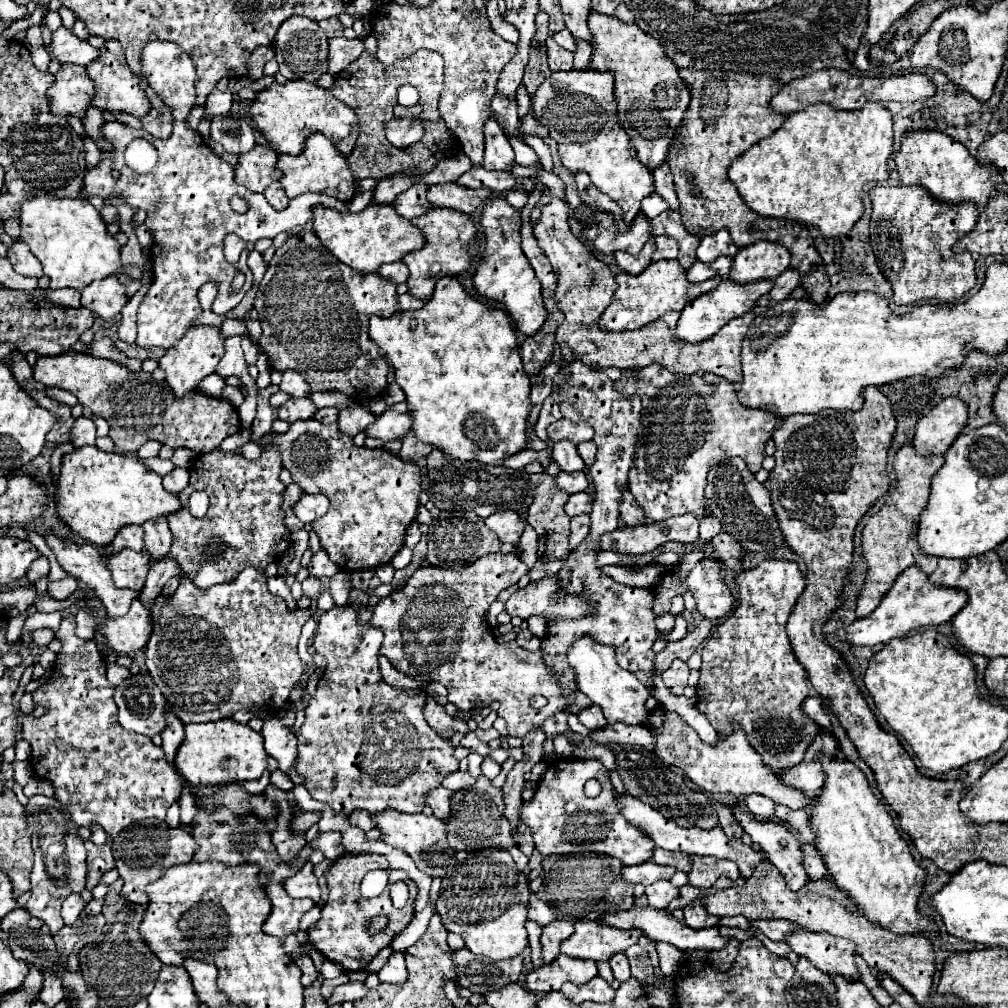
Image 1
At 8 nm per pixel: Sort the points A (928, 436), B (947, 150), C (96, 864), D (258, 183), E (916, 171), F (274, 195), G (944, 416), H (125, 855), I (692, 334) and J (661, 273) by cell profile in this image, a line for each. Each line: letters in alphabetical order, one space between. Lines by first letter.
A G
B E
C
D
F
H
I
J

